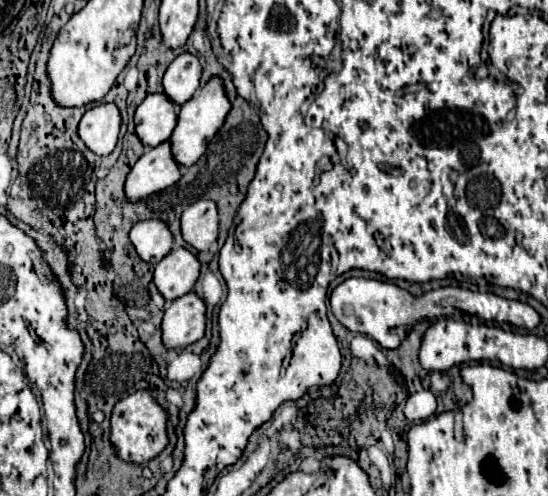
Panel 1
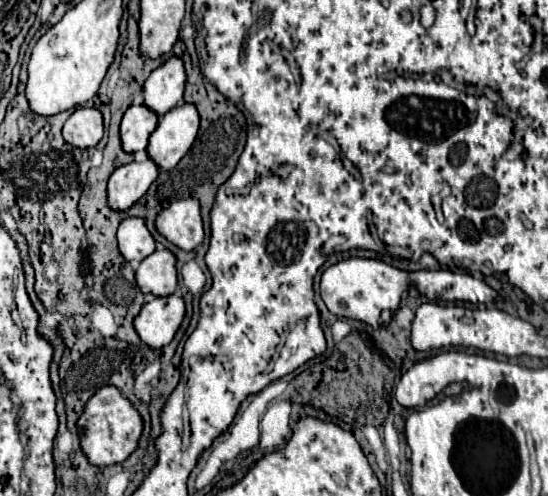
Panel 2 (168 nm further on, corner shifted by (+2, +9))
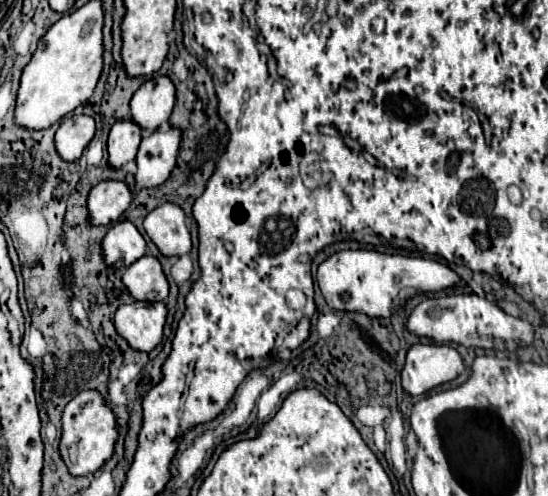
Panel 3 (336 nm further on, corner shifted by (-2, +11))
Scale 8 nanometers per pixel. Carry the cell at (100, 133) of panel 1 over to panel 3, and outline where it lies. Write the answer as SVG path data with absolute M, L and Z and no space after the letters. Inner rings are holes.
M89 115L67 117L55 133L55 149L63 161L77 161L95 135L95 119Z

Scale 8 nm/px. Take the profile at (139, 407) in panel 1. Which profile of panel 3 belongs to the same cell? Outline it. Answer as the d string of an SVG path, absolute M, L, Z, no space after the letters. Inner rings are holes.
M97 391L77 393L63 409L61 415L61 435L59 435L59 453L73 477L93 475L111 455L117 441L115 415L105 405L105 399Z

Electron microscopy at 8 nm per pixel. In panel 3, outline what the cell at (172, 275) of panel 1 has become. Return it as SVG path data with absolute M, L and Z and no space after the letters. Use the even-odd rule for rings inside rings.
M141 257L133 265L129 265L123 271L121 281L135 301L155 303L163 301L169 293L169 285L163 275L161 263L155 257Z

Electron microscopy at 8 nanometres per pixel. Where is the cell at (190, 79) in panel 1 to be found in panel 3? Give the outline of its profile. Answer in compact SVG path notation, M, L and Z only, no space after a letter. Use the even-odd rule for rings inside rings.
M153 77L145 81L133 95L131 121L141 127L141 131L155 131L169 121L175 105L175 87L171 79Z

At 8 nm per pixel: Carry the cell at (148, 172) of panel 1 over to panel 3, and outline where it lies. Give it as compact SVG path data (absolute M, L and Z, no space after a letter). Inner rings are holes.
M101 181L89 191L89 225L109 225L129 207L131 193L121 181Z

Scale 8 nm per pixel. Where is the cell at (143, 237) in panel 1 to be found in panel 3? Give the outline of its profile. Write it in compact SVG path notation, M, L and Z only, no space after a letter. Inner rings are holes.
M131 221L115 223L101 241L105 265L123 271L145 255L145 239Z

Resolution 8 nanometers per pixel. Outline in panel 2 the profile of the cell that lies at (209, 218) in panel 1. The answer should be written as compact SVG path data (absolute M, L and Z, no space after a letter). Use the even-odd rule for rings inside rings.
M193 197L173 201L157 215L155 225L159 233L163 233L171 243L185 251L193 251L197 245L201 245L205 237L201 205Z

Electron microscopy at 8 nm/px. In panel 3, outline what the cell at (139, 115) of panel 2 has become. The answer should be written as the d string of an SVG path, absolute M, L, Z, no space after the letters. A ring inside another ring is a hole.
M119 121L111 127L107 139L107 153L109 153L109 167L119 169L125 163L135 159L139 149L141 129L133 121Z

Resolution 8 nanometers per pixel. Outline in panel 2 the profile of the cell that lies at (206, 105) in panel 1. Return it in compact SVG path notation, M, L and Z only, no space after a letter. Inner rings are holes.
M181 103L173 107L159 117L159 125L147 145L147 155L151 155L161 169L175 167L195 143L199 121L201 117L197 105Z

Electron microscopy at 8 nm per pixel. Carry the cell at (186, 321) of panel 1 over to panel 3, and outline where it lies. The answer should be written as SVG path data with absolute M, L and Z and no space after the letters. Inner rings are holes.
M131 303L121 305L115 311L115 331L135 349L151 351L163 339L163 325L167 319L167 307L163 303Z

